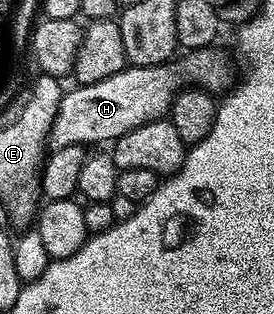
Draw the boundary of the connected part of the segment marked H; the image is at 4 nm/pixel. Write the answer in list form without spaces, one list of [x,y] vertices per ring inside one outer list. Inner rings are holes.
[[[213,45],[201,47],[183,53],[183,58],[160,63],[159,66],[127,66],[116,76],[108,76],[96,84],[87,86],[75,85],[74,90],[67,89],[60,100],[60,108],[56,112],[56,120],[52,120],[50,129],[49,145],[54,150],[63,150],[69,146],[85,147],[86,142],[113,143],[115,138],[132,132],[132,128],[140,128],[149,122],[155,122],[158,118],[166,118],[170,113],[170,106],[174,103],[174,97],[183,88],[197,88],[209,92],[226,92],[235,85],[234,66],[230,58],[222,50],[216,50]]]

